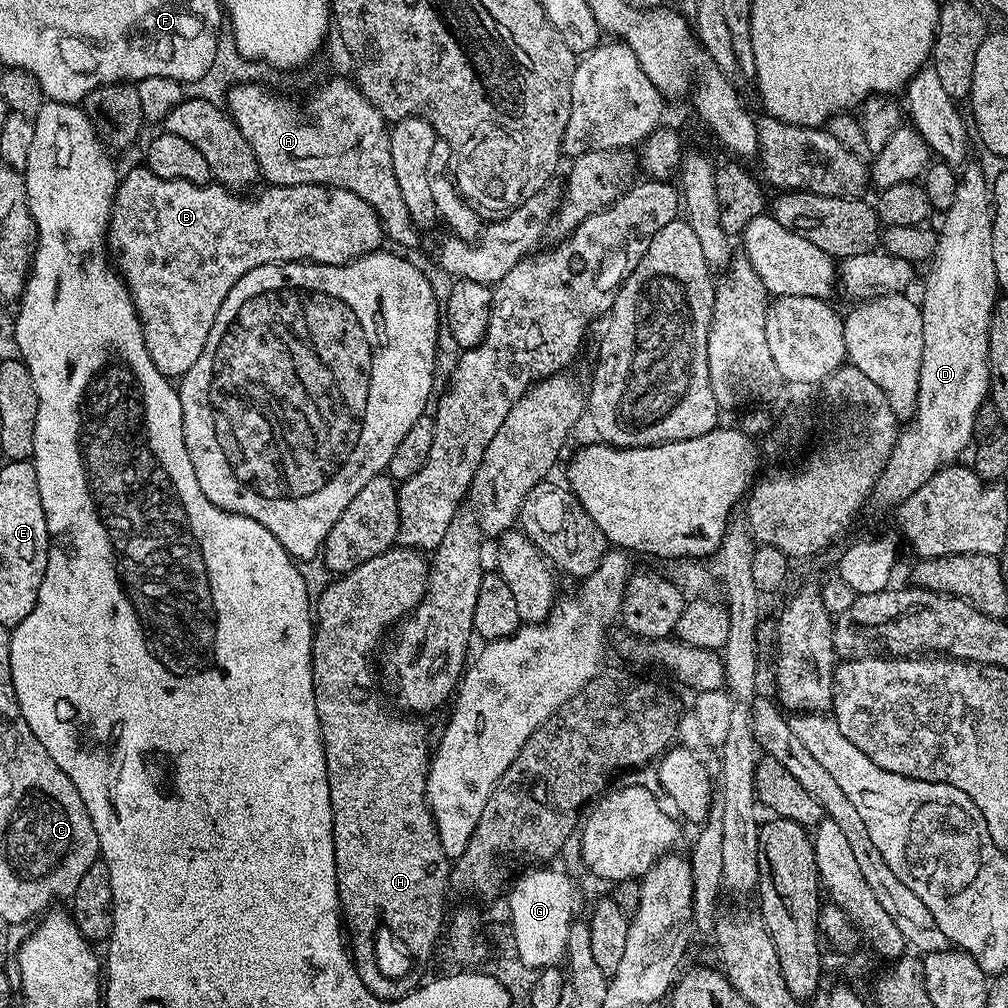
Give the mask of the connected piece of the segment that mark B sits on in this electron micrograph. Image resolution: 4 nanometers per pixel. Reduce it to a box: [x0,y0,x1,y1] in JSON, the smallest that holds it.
[106,166,384,378]

